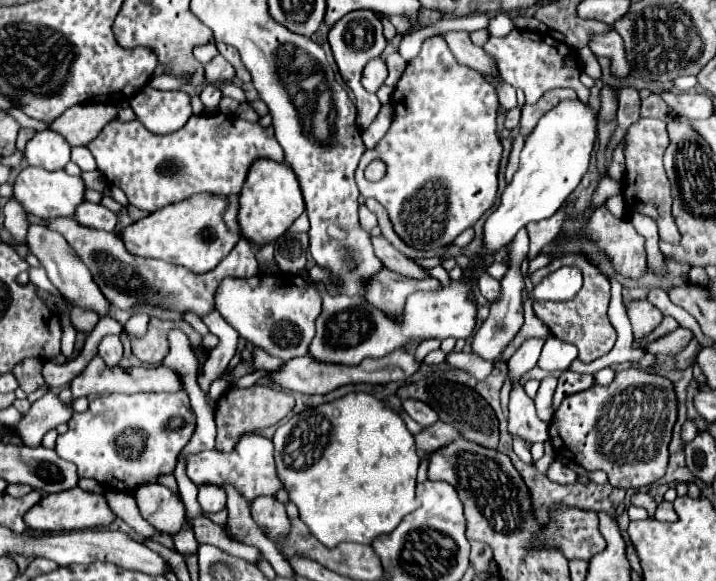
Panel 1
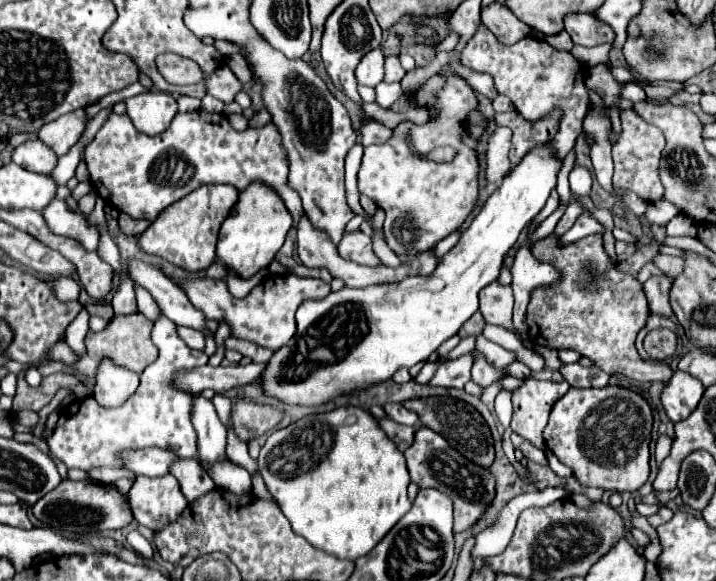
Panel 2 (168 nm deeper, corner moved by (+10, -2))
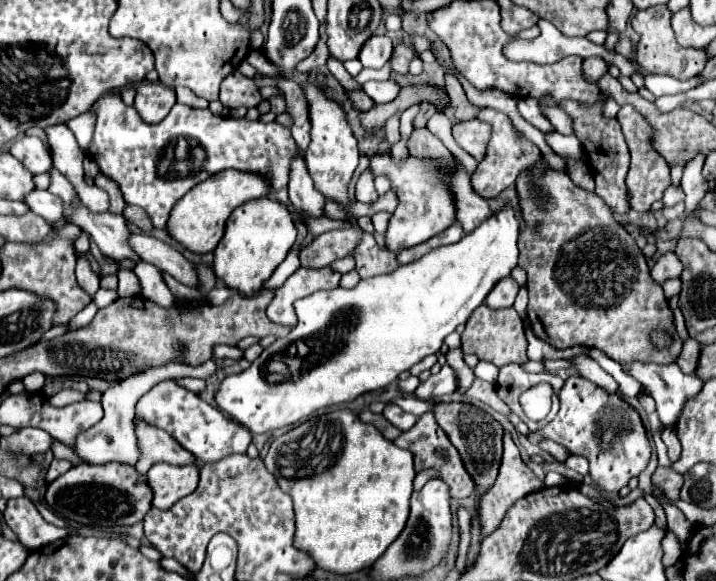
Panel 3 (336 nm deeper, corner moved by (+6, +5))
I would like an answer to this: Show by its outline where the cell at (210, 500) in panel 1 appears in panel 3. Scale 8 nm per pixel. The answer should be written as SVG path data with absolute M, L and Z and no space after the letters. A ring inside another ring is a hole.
M135 417L133 425L139 447L139 461L135 463L135 469L141 475L145 475L149 467L155 463L169 463L169 465L195 463L195 457L187 449L183 449L169 433L161 431L159 427L147 425L139 417Z

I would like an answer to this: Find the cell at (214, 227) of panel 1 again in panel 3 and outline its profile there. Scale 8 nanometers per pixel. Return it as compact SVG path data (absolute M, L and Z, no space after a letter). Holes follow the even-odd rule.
M227 169L227 171L215 173L201 185L195 185L181 201L177 201L169 217L167 231L189 251L209 253L221 241L225 233L225 221L229 219L233 209L251 199L267 197L269 191L271 191L269 181L261 177L259 173L249 173L249 171L239 171L239 169Z

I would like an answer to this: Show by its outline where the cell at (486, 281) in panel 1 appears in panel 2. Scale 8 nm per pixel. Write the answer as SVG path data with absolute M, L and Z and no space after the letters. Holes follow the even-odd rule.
M491 282L481 290L481 306L479 312L483 314L487 324L499 324L507 330L515 330L511 324L511 310L513 310L513 292L511 286L501 286L499 282Z

